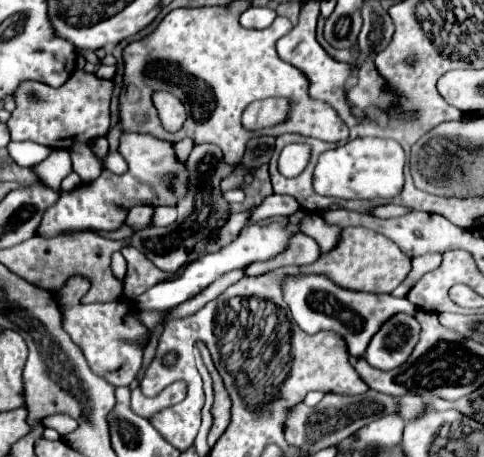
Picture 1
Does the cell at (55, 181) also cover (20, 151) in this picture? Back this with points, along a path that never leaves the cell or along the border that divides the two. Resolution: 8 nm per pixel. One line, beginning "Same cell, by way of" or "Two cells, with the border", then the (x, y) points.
Two cells, with the border (32, 169), (35, 166), (37, 166), (37, 164), (43, 162), (43, 160), (45, 160), (45, 158), (49, 156), (52, 149)

